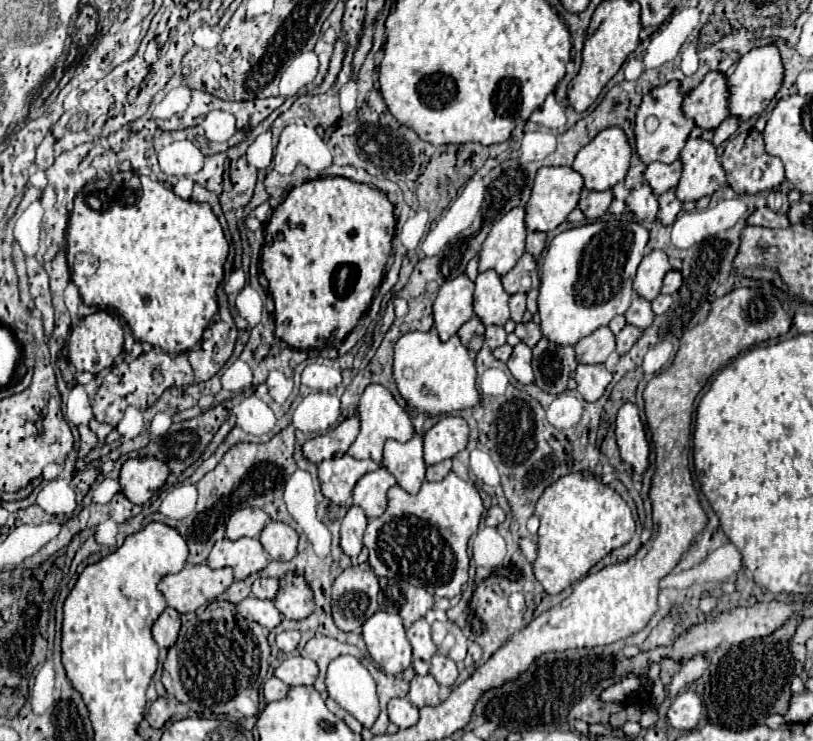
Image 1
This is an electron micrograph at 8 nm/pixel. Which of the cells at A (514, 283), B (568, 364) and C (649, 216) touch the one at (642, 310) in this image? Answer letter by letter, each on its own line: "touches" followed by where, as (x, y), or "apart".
A: apart
B: apart
C: apart

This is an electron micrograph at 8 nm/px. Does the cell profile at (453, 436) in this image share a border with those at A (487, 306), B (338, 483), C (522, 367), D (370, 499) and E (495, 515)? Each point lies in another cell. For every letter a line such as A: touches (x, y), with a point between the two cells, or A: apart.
A: apart
B: apart
C: apart
D: apart
E: apart

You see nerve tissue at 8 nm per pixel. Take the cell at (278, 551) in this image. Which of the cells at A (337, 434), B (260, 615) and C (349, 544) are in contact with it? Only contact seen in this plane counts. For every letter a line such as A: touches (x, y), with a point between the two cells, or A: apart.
A: apart
B: apart
C: apart

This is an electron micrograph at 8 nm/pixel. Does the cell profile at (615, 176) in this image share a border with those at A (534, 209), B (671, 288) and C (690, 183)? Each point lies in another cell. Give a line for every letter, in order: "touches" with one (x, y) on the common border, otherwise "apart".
A: touches (579, 175)
B: apart
C: apart

